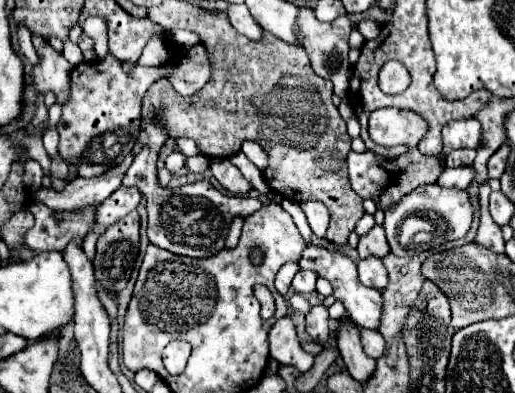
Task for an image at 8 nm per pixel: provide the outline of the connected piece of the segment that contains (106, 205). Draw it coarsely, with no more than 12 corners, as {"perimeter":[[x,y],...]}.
{"perimeter":[[118,188],[96,210],[106,230],[140,204],[134,188]]}

